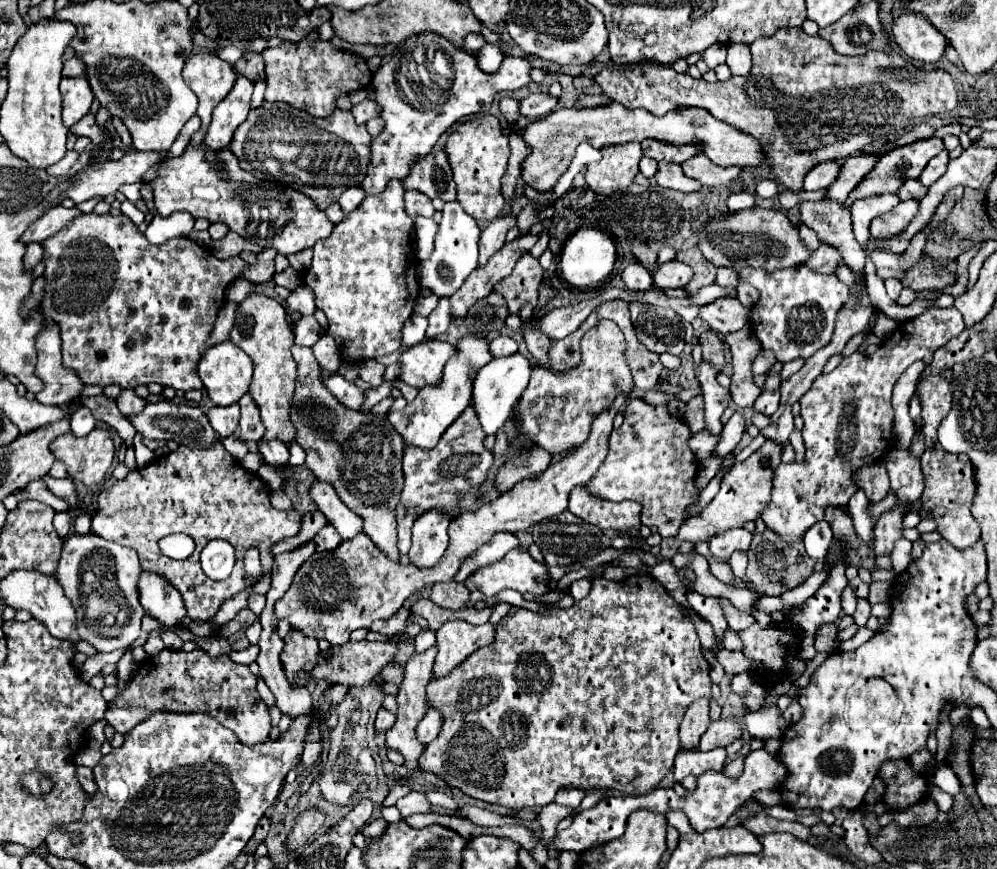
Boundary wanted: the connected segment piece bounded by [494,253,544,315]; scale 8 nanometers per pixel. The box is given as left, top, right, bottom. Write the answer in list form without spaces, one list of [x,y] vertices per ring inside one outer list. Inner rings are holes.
[[[526,253],[520,257],[510,277],[502,279],[494,287],[494,291],[498,291],[506,299],[510,313],[518,315],[524,303],[532,303],[532,305],[538,303],[538,285],[542,281],[542,273],[544,271],[538,259]]]

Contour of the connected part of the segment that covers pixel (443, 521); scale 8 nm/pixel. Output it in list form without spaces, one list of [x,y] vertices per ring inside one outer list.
[[[434,507],[422,513],[412,527],[412,547],[408,559],[418,569],[428,569],[440,561],[448,547],[448,525],[452,515],[446,509]]]

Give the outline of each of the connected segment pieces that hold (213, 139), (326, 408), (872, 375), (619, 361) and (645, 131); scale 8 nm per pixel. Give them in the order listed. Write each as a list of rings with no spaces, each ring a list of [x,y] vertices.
[[[238,75],[234,89],[226,95],[224,101],[220,101],[220,105],[216,105],[208,131],[202,139],[202,145],[206,145],[208,149],[224,149],[230,145],[236,127],[250,113],[252,87],[254,87],[252,81]]]
[[[292,345],[298,363],[298,379],[292,399],[292,423],[296,425],[296,443],[306,451],[306,467],[334,485],[338,497],[364,521],[364,533],[388,555],[398,561],[394,507],[402,491],[402,455],[404,443],[384,415],[358,413],[340,405],[324,389],[318,373],[318,361],[310,347]]]
[[[928,307],[922,315],[902,323],[898,331],[884,341],[870,357],[852,353],[828,375],[820,375],[810,391],[802,397],[804,419],[804,463],[780,463],[774,469],[774,489],[768,509],[760,515],[770,531],[782,541],[796,543],[818,521],[824,519],[828,507],[846,505],[858,491],[852,475],[864,467],[874,465],[886,457],[892,443],[894,411],[890,405],[892,387],[902,371],[914,361],[932,363],[936,349],[944,347],[952,337],[964,331],[962,315],[956,307]]]
[[[598,321],[598,325],[592,327],[582,337],[582,363],[578,367],[574,367],[570,371],[564,371],[564,373],[552,373],[544,367],[534,367],[532,369],[530,383],[528,383],[526,391],[522,393],[514,411],[518,413],[518,421],[522,425],[522,431],[530,435],[534,445],[550,451],[552,455],[578,449],[588,439],[590,425],[592,425],[596,413],[600,413],[604,409],[610,409],[612,401],[620,393],[632,395],[634,383],[632,383],[632,373],[630,373],[626,357],[624,357],[624,349],[626,349],[626,341],[624,341],[624,335],[620,333],[618,325],[612,323],[612,321]]]
[[[608,103],[608,105],[598,105],[598,107],[586,107],[586,109],[558,109],[534,123],[530,123],[526,129],[518,131],[518,135],[528,143],[530,147],[530,155],[524,159],[522,165],[522,181],[524,185],[536,189],[538,193],[546,193],[552,187],[556,187],[556,181],[560,179],[560,175],[568,169],[572,157],[574,157],[574,149],[582,143],[588,141],[592,147],[600,149],[606,145],[620,145],[620,143],[628,143],[628,141],[644,141],[644,139],[658,139],[670,145],[700,145],[700,149],[704,149],[704,155],[714,161],[716,165],[722,167],[758,167],[766,161],[764,155],[764,147],[760,145],[760,141],[756,141],[754,137],[750,137],[748,133],[712,117],[706,109],[696,109],[696,107],[686,107],[686,109],[674,109],[668,111],[664,117],[654,117],[652,113],[648,113],[646,109],[626,109],[624,105],[618,103]]]

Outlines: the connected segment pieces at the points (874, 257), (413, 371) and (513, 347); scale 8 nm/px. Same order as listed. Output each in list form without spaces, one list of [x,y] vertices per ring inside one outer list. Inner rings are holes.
[[[873,251],[871,254],[871,260],[876,269],[880,269],[880,267],[898,269],[900,267],[900,257],[902,255],[894,255],[894,253],[888,253],[888,251]]]
[[[424,339],[408,347],[400,355],[398,379],[404,381],[406,385],[412,385],[414,389],[436,385],[440,381],[448,357],[452,355],[454,355],[454,347],[450,343],[438,339]]]
[[[500,335],[490,343],[490,353],[492,357],[504,357],[504,355],[512,355],[518,351],[518,345],[512,337],[508,335]]]

